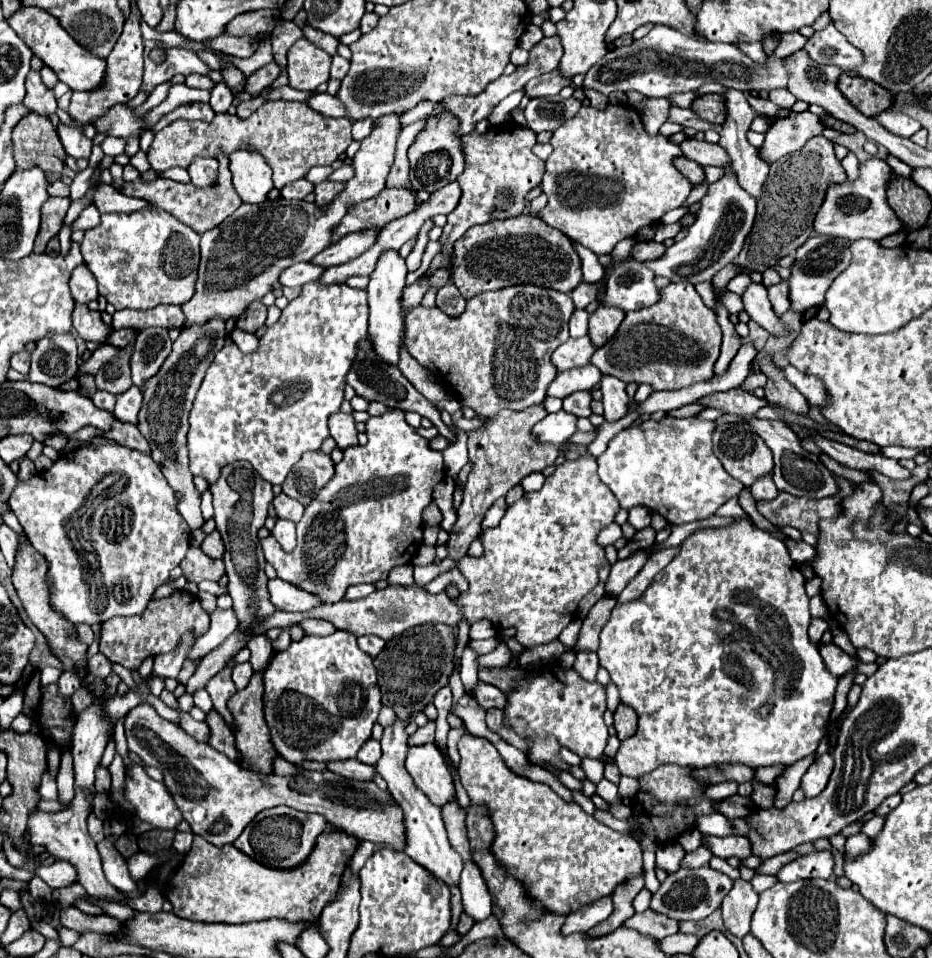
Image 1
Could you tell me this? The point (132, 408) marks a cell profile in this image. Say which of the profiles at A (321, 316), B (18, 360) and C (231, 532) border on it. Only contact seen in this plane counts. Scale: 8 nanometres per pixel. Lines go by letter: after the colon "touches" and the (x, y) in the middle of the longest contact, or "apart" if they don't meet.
A: apart
B: apart
C: apart

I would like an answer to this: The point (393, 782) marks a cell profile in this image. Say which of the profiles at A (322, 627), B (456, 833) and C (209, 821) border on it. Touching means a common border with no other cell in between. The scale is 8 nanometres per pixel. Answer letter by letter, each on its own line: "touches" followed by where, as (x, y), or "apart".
A: apart
B: touches (448, 837)
C: touches (403, 823)

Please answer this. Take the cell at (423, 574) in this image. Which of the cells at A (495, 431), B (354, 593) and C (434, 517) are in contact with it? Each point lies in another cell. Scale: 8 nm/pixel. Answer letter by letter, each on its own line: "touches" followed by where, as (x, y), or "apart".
A: touches (453, 558)
B: apart
C: apart

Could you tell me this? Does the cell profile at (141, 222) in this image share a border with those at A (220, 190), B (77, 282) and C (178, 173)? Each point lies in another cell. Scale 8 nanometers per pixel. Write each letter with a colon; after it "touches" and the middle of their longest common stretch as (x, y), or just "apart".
A: touches (176, 218)
B: touches (93, 277)
C: apart

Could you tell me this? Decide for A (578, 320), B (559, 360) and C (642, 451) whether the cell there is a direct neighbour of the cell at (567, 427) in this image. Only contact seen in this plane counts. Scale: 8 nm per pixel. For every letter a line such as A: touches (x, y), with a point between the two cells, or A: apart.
A: apart
B: apart
C: apart

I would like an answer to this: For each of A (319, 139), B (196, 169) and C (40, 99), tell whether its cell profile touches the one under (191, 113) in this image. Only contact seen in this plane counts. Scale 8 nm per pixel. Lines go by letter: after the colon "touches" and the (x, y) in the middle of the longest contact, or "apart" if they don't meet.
A: touches (186, 120)
B: apart
C: apart

